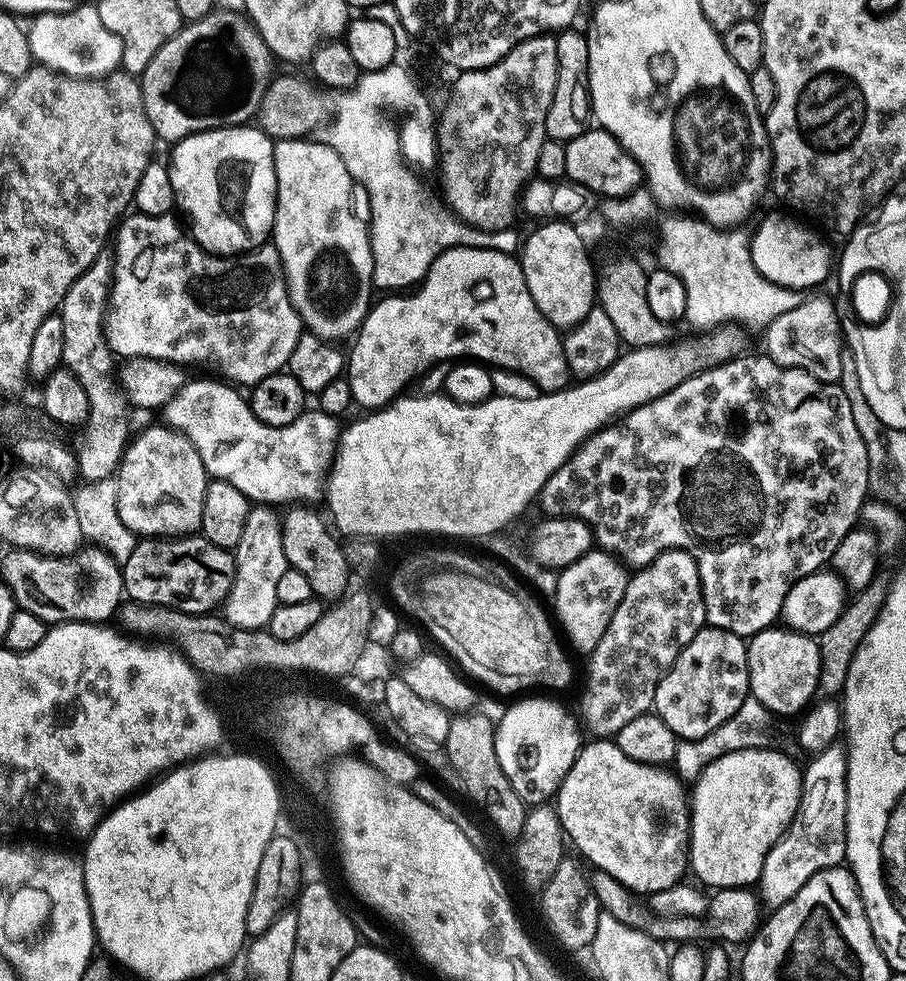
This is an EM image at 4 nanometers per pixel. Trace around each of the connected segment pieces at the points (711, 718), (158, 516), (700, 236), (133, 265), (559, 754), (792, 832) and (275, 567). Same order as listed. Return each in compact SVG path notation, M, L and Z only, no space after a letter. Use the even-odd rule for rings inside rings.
M705 626L690 638L670 670L658 682L654 712L681 741L702 739L726 722L749 694L745 637Z
M160 424L138 433L137 436L135 433L134 439L124 449L124 457L120 459L120 467L114 476L118 486L118 514L122 523L140 538L190 536L200 532L202 508L206 502L206 486L210 477L190 438L186 438L183 432L177 432L175 428Z
M664 214L656 224L656 232L660 241L656 244L655 263L661 268L670 270L686 286L686 310L684 315L687 323L697 324L697 329L710 330L715 326L723 326L731 322L749 320L752 324L767 326L774 318L786 314L786 310L794 310L796 296L788 296L788 288L768 280L756 268L751 258L750 246L752 237L744 233L743 227L721 230L706 223L692 214Z
M128 214L121 219L114 232L116 252L112 261L112 294L108 302L108 311L104 320L104 336L108 339L108 346L117 357L141 356L142 358L158 358L171 364L189 366L188 364L213 364L219 375L233 385L251 386L262 382L270 374L281 371L287 365L290 354L294 354L294 346L298 346L298 338L302 334L302 325L298 310L290 302L288 283L284 277L282 258L278 254L275 244L265 242L259 248L242 252L238 256L214 256L207 252L201 244L196 243L187 231L180 229L175 215L141 216Z
M544 694L517 699L520 701L510 705L501 714L500 724L498 720L495 725L498 766L502 766L502 774L510 778L510 786L528 806L540 806L555 797L582 747L582 728L577 717L572 717L558 701L536 695Z
M839 743L831 744L826 750L815 753L811 757L808 768L803 769L804 793L800 799L800 805L796 811L796 817L792 824L784 831L784 837L778 841L766 854L766 862L760 871L758 881L758 896L763 907L768 910L780 908L786 902L814 878L818 870L827 868L838 868L846 860L846 770L848 769L848 758L845 749Z
M256 506L249 511L242 542L234 549L236 580L232 584L232 595L226 601L227 607L232 607L231 623L260 630L270 622L277 605L278 582L290 567L282 544L283 534L282 516L275 507Z

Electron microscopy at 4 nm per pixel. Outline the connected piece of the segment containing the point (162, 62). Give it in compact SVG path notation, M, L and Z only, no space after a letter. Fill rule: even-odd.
M214 10L210 15L185 23L150 58L140 80L146 115L161 141L175 142L188 136L207 134L215 128L239 128L260 111L260 103L274 79L274 57L247 15Z

